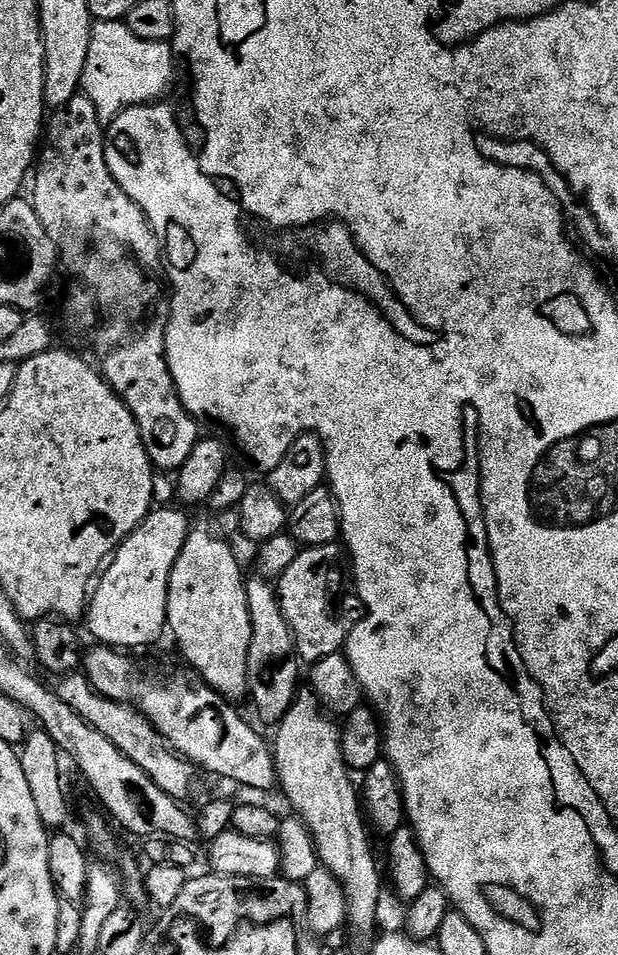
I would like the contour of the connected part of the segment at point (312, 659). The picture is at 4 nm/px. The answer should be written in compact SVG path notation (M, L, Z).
M337 542L301 550L275 585L280 609L296 644L296 656L305 665L322 662L322 658L335 656L345 647L346 628L336 621L336 603L344 592L344 576L346 580L346 549Z

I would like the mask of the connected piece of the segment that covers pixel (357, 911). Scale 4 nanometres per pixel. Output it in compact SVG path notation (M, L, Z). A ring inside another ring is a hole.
M304 690L296 697L296 701L290 706L290 710L286 714L286 718L282 718L276 732L276 744L274 740L274 755L276 757L276 779L278 781L279 791L284 791L286 799L292 803L291 811L299 816L304 824L310 830L310 834L314 838L314 846L316 847L316 858L319 867L325 868L330 874L334 876L338 883L344 888L345 898L348 900L348 915L347 923L352 926L356 932L372 932L376 928L376 915L380 912L380 872L382 876L382 868L376 865L376 856L372 853L372 840L368 837L370 833L369 825L366 823L366 817L362 811L362 800L358 795L358 788L352 785L354 779L353 773L350 771L348 764L344 760L344 755L340 749L340 728L337 725L332 725L333 721L329 719L323 708L320 707L320 699L317 698L315 692L311 690Z

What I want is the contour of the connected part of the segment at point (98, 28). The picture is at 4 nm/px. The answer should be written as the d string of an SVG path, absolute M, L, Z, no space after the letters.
M96 20L80 86L83 95L94 102L100 123L107 126L127 108L159 101L163 92L170 91L172 79L176 76L175 62L171 43L146 42L146 38L138 38L124 20Z

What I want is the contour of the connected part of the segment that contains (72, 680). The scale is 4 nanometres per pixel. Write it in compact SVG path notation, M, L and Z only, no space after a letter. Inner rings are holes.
M73 674L59 677L54 691L66 706L74 710L75 714L86 721L98 733L105 735L131 762L136 763L142 771L154 780L175 800L187 801L192 792L192 783L196 780L197 769L191 760L185 760L170 745L168 740L139 712L135 712L128 704L119 704L94 690L87 676ZM196 771L196 772L195 772Z

